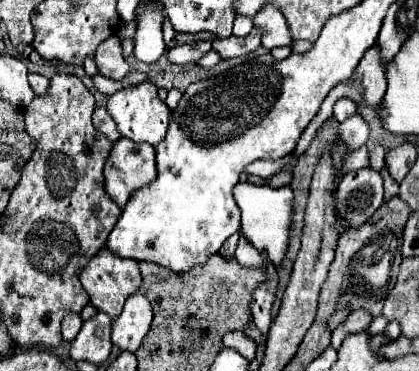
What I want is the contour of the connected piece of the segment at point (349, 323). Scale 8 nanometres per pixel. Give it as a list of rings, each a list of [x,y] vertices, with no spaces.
[[[358,309],[358,311],[352,311],[334,331],[332,331],[332,347],[338,351],[344,337],[350,335],[350,333],[356,333],[356,331],[362,331],[370,325],[372,317],[364,311],[364,309]]]

